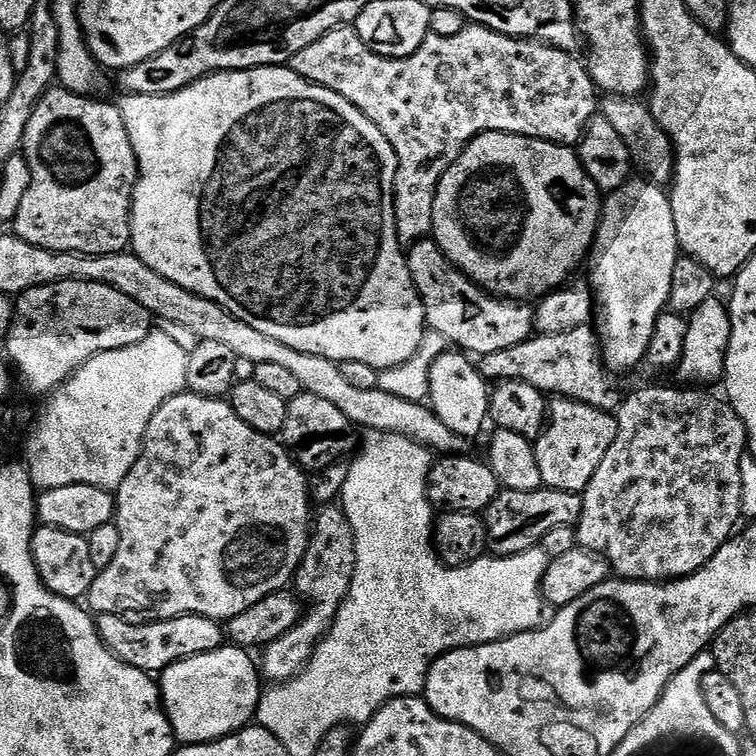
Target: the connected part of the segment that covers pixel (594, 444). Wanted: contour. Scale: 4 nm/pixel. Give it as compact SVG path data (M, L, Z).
M553 399L548 405L548 422L544 425L544 432L534 441L544 487L582 494L598 466L602 466L606 450L614 446L617 434L613 413L591 408L577 400Z

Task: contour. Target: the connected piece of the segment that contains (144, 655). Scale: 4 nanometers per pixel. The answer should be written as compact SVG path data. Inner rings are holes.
M114 614L95 617L96 629L104 645L122 662L149 674L159 674L174 662L194 658L198 654L210 654L214 650L225 647L226 644L226 632L221 621L211 620L205 616L175 616L169 620L156 618L151 621L153 624L135 624L132 620L135 619L128 616L115 616Z

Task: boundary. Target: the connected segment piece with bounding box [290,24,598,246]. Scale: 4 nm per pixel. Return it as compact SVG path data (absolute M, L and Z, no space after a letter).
M480 24L465 26L462 34L454 34L454 38L442 38L442 34L429 32L428 37L422 42L422 46L418 46L418 50L414 50L414 54L410 54L406 58L390 58L382 54L374 54L374 50L370 50L370 46L366 46L366 42L362 42L355 27L345 26L330 30L325 36L318 38L318 42L310 42L310 46L306 46L306 50L298 50L298 54L294 54L294 58L290 62L290 67L302 79L309 80L312 84L322 86L326 90L334 90L334 94L342 94L342 98L346 98L346 102L350 102L358 110L362 110L362 114L366 114L366 118L370 118L370 122L374 122L374 126L378 126L378 130L382 130L382 134L386 134L386 142L390 142L396 155L396 197L394 198L396 233L401 245L410 246L414 242L431 237L434 222L434 198L438 190L438 182L442 178L442 174L446 174L446 170L450 170L452 163L464 153L464 148L475 136L480 136L484 132L509 132L515 136L549 140L551 144L579 145L588 124L593 116L597 115L598 89L587 67L581 61L579 64L576 59L577 57L571 52L563 52L549 44L542 44L538 40L519 40L516 36L498 34Z

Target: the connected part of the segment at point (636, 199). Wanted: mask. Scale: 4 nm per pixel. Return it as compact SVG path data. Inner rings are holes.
M630 178L618 190L607 193L602 204L600 226L590 249L594 293L594 316L598 321L598 335L602 341L604 363L613 373L619 374L635 366L648 355L650 338L654 334L654 322L669 307L670 278L674 278L674 266L682 253L678 234L674 230L674 210L671 195L661 185L647 178Z

